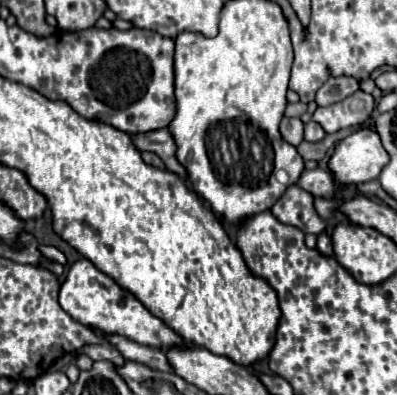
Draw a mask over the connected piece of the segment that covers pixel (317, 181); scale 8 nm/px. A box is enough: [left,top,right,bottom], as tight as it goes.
[298,169,336,199]

